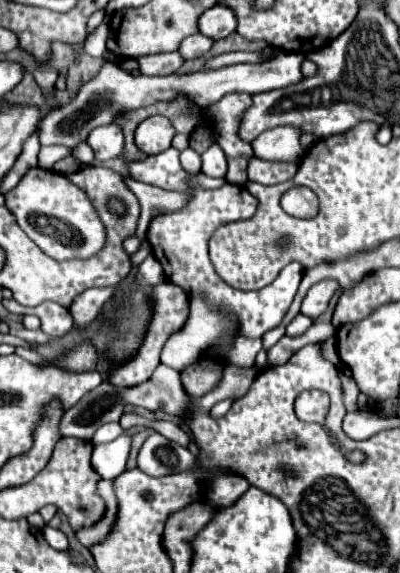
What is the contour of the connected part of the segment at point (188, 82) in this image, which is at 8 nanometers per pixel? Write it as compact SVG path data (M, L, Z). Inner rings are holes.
M279 51L273 59L261 65L229 65L221 69L203 69L197 73L189 75L167 75L167 77L149 77L149 75L131 75L119 69L117 63L105 61L97 77L81 85L81 89L75 93L75 97L51 109L43 119L41 119L41 129L39 129L39 145L65 145L69 149L75 149L81 141L87 139L87 133L91 129L97 129L99 125L109 125L123 113L131 113L135 109L153 105L157 101L171 101L177 97L187 97L189 101L195 101L195 105L203 105L203 109L215 101L219 101L223 95L229 93L263 93L263 91L273 91L279 87L295 85L303 79L301 64L303 54Z

